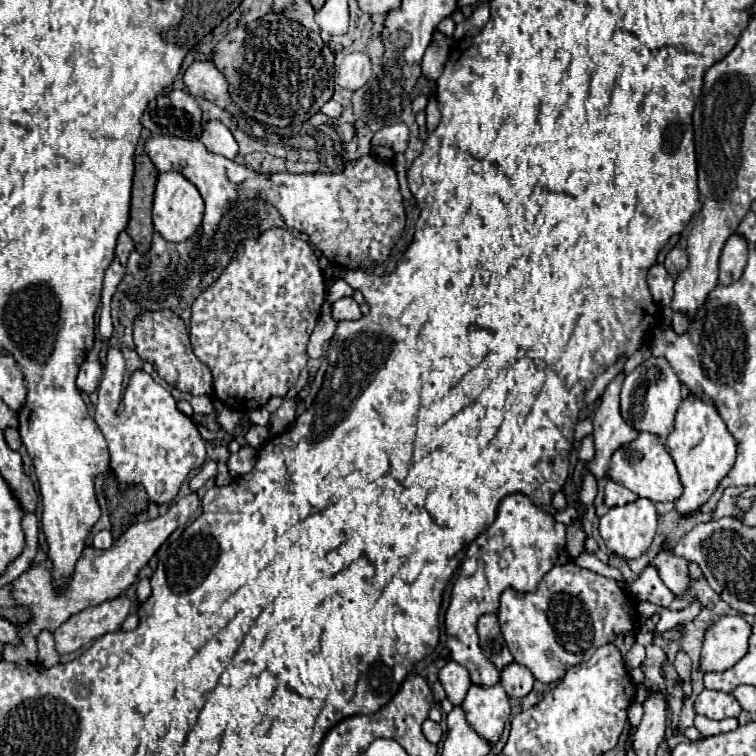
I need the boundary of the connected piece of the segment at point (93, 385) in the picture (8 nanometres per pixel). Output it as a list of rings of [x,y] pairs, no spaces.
[[[85,361],[77,375],[77,387],[85,393],[93,393],[93,391],[97,391],[99,381],[101,381],[101,365]]]

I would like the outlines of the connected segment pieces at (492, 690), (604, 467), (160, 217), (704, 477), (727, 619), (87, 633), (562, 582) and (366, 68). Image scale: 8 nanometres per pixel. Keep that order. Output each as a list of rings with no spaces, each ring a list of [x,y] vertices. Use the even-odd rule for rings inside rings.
[[[501,685],[495,687],[471,687],[465,701],[463,711],[467,723],[483,737],[489,745],[495,745],[503,735],[505,723],[509,719],[509,699]]]
[[[619,373],[605,393],[601,395],[601,403],[593,415],[593,443],[595,443],[595,457],[587,463],[587,471],[599,481],[607,477],[609,471],[609,461],[611,455],[623,447],[625,443],[631,443],[637,437],[637,431],[629,427],[621,419],[619,411],[619,389],[621,389],[621,379],[625,375]]]
[[[165,171],[157,175],[157,185],[155,185],[155,197],[153,197],[153,225],[155,229],[167,239],[167,241],[185,241],[189,235],[193,235],[201,221],[203,221],[203,197],[199,189],[187,181],[181,173],[177,171]]]
[[[693,393],[683,397],[675,415],[675,429],[665,443],[669,455],[677,465],[685,489],[683,495],[675,501],[675,509],[681,515],[701,507],[701,503],[705,503],[705,499],[709,499],[709,495],[717,489],[717,483],[729,473],[735,463],[735,443],[737,441],[727,431],[725,421],[721,419],[711,401],[703,401]]]
[[[743,615],[719,617],[707,627],[701,651],[701,669],[707,671],[727,671],[737,663],[745,651],[751,635],[751,625]]]
[[[117,597],[113,601],[105,601],[97,607],[87,607],[75,615],[71,615],[61,627],[55,629],[55,649],[59,655],[73,653],[91,639],[97,639],[105,633],[119,631],[125,617],[129,615],[131,601],[127,597]]]
[[[575,563],[553,567],[539,581],[535,593],[505,589],[497,617],[513,659],[543,683],[563,679],[569,667],[587,661],[601,645],[635,629],[631,621],[631,599],[617,587],[615,579],[581,569]]]
[[[365,53],[345,55],[337,67],[337,83],[343,89],[361,89],[371,77],[371,61]]]

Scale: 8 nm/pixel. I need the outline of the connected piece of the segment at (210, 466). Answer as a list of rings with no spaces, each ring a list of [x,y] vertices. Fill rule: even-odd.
[[[208,460],[204,463],[201,471],[189,481],[189,487],[192,491],[197,491],[205,482],[211,478],[215,478],[217,474],[217,463]]]

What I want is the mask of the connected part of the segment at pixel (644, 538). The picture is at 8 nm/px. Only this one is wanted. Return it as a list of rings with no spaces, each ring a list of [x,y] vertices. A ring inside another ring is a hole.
[[[649,499],[611,507],[599,523],[599,533],[605,545],[623,559],[643,555],[657,529],[657,511]]]

